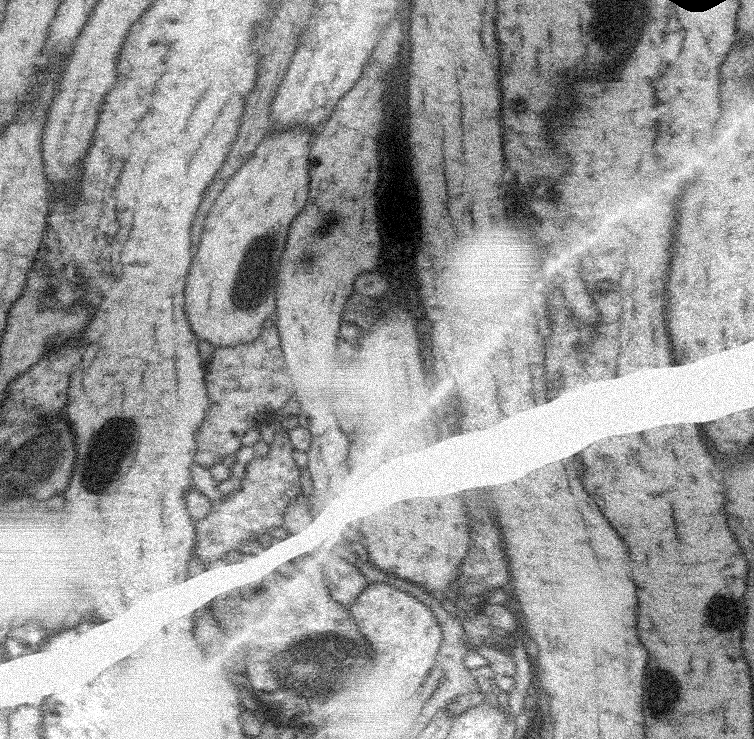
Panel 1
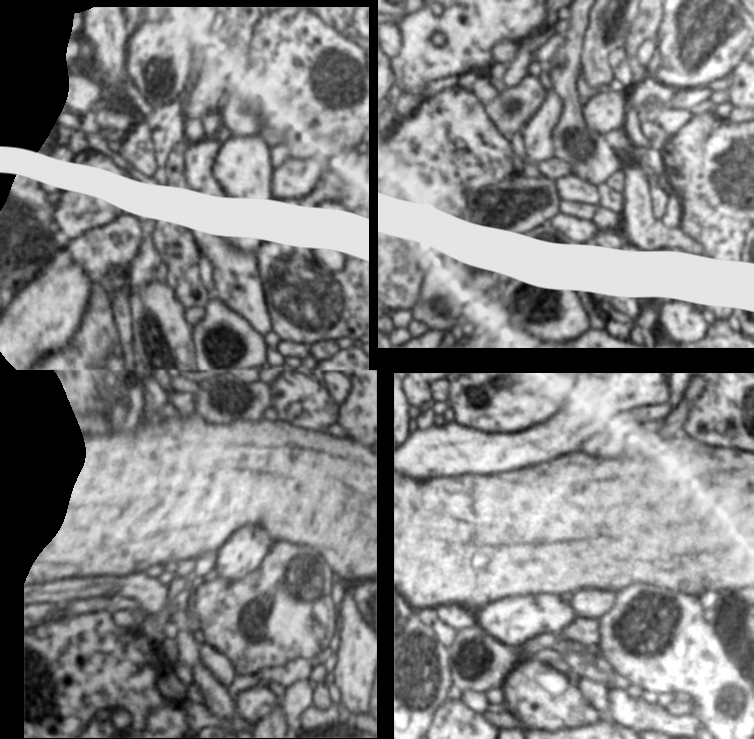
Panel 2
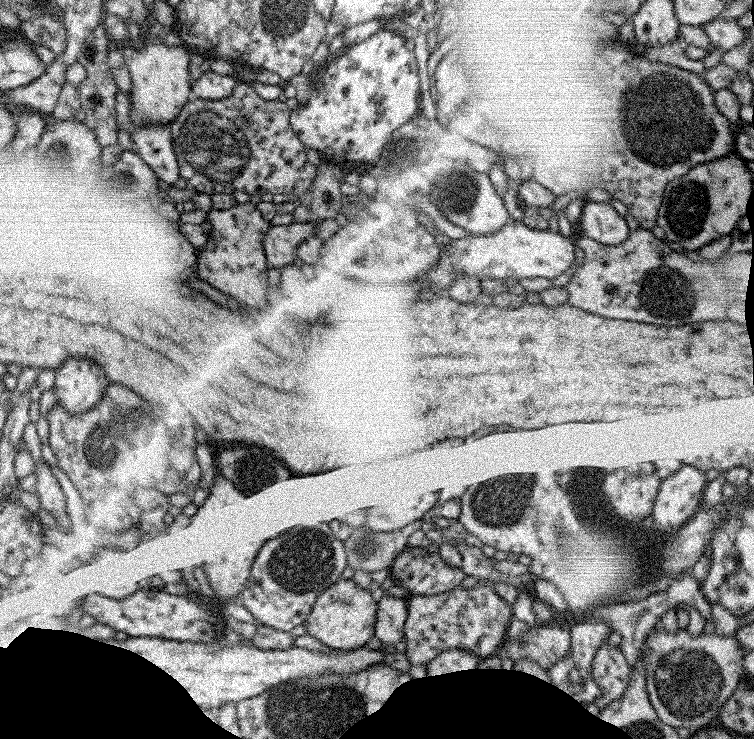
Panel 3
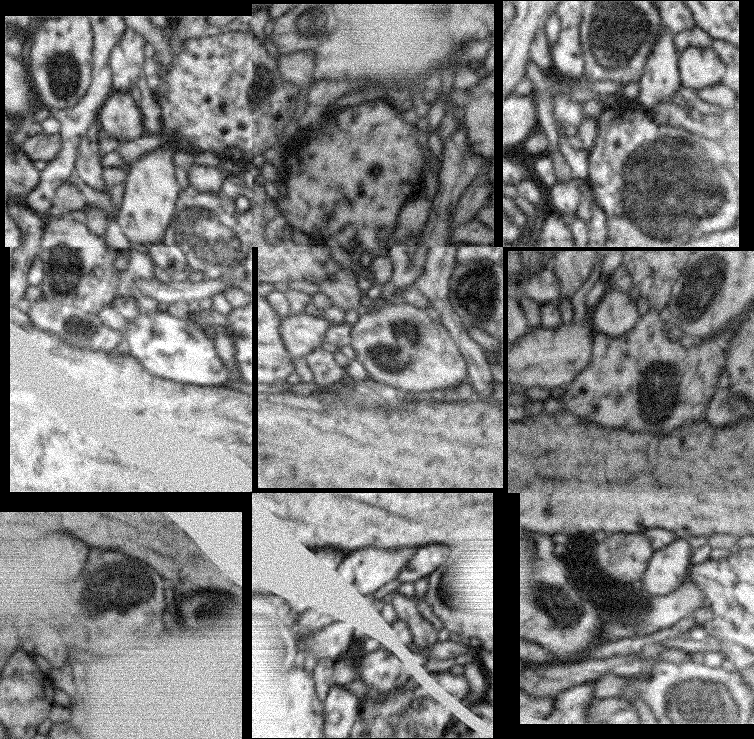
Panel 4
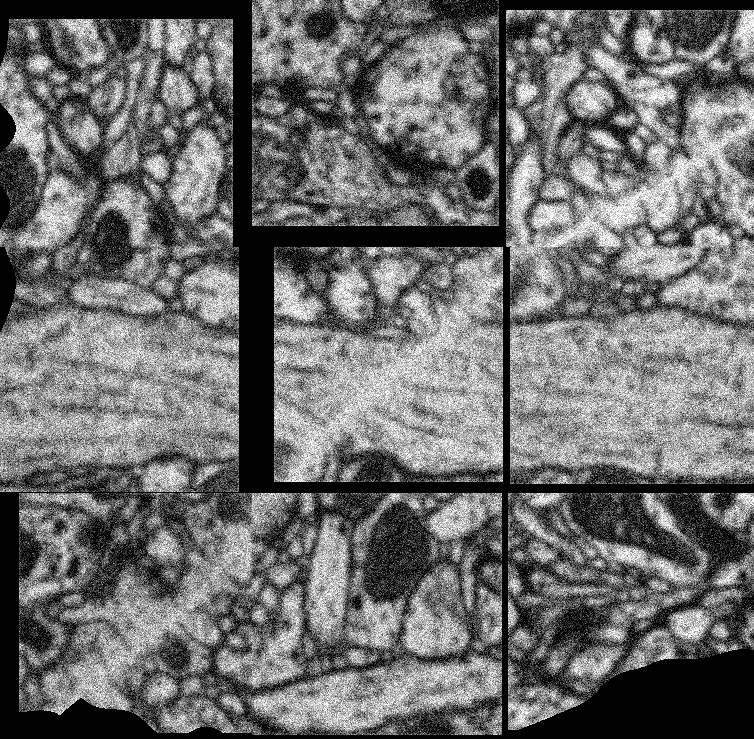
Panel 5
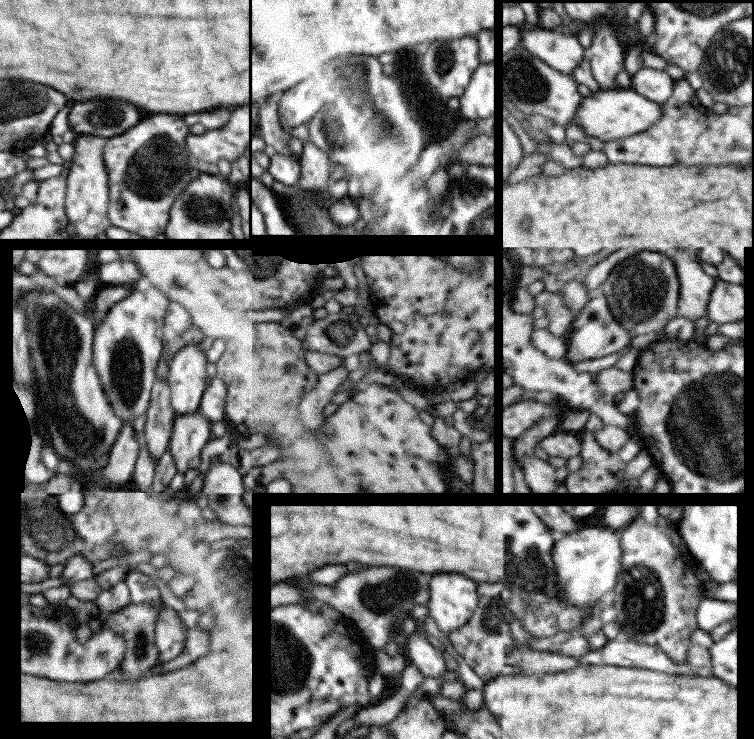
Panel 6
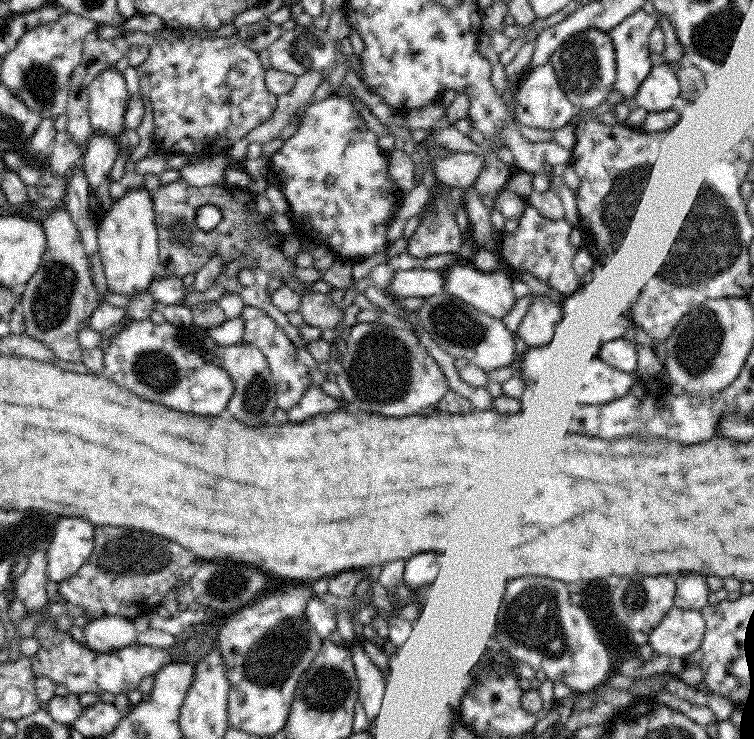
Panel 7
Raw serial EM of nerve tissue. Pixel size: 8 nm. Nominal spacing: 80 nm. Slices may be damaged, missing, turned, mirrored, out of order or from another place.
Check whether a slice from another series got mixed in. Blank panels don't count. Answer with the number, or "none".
1

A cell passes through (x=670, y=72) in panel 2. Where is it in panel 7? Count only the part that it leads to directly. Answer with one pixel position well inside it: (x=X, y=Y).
(x=584, y=64)

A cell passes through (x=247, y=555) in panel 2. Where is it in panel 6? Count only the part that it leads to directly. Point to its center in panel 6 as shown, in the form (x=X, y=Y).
(x=453, y=595)

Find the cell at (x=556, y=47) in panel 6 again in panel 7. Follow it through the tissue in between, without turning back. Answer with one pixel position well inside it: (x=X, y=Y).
(x=491, y=293)

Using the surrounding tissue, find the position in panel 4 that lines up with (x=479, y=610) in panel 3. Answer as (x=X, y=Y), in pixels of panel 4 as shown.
(x=426, y=704)

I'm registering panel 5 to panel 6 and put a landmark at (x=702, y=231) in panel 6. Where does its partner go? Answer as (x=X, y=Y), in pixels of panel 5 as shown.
(x=720, y=415)

